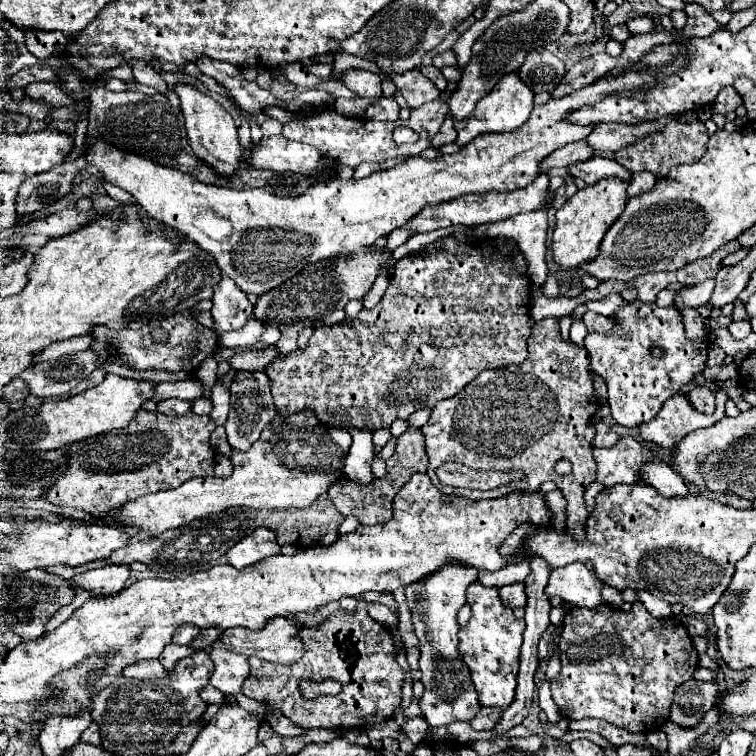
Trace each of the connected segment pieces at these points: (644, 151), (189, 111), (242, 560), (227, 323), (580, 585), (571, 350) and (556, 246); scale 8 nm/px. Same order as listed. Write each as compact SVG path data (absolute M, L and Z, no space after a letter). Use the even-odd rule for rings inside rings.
M675 118L663 130L651 132L649 136L617 150L615 160L625 164L625 168L631 172L647 170L647 172L653 172L657 178L665 178L665 176L669 176L669 170L673 166L693 164L697 158L701 158L707 150L707 140L709 140L709 132L707 132L705 124L701 124L701 120L691 120L687 124L681 124L679 118ZM621 158L625 158L625 160L621 160Z
M177 84L175 88L177 96L181 98L181 112L185 116L185 130L187 130L187 140L189 146L193 148L195 156L201 158L201 162L205 162L209 168L213 168L217 172L217 176L221 178L231 178L237 174L237 170L243 164L243 148L237 140L237 126L231 118L231 114L213 98L207 98L203 92L185 86L185 84Z
M257 528L257 532L243 538L237 546L233 546L229 550L227 562L241 570L245 566L257 564L279 552L281 552L281 546L275 542L275 532L271 532L267 528Z
M221 276L221 284L217 284L217 288L213 290L213 308L211 308L211 316L215 322L213 330L217 332L217 336L241 328L251 318L251 314L253 304L247 300L247 294L241 292L241 288L233 284L233 280Z
M573 562L551 572L545 594L559 596L561 600L571 602L573 606L593 610L607 604L601 596L601 588L603 588L601 580L585 564Z
M545 318L537 322L531 330L531 336L527 340L529 356L523 364L509 364L509 368L497 368L497 370L485 370L477 380L467 384L457 396L441 400L437 408L433 408L429 422L421 428L427 442L427 454L429 454L429 478L443 494L447 490L445 484L437 478L437 468L445 464L447 460L455 460L467 468L473 470L525 470L523 482L513 482L495 490L487 490L485 498L499 498L507 496L511 492L537 492L543 482L553 480L557 488L567 498L567 526L569 532L573 532L575 540L585 540L585 500L583 492L585 488L595 480L595 460L591 454L591 444L585 440L583 432L591 418L597 412L597 398L593 390L593 370L589 368L589 354L585 352L585 346L577 346L575 342L567 342L561 338L559 330L559 318ZM559 460L569 460L573 470L567 476L561 476L555 472L555 464Z
M605 178L597 182L595 186L587 186L583 190L577 190L563 208L557 210L557 222L553 230L553 260L563 270L577 270L583 262L593 260L599 252L599 244L607 232L607 228L613 226L613 222L621 216L625 202L627 202L627 184L619 178Z

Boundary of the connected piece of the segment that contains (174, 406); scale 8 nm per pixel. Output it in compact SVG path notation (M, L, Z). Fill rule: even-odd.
M167 398L167 400L157 402L157 410L165 416L179 416L179 414L185 414L191 410L191 402L179 400L179 398Z

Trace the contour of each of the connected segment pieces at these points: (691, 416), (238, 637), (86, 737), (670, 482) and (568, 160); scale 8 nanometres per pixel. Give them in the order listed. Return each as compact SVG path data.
M719 388L715 392L716 410L714 414L707 415L697 412L685 394L677 394L671 396L661 412L653 418L647 420L645 424L639 424L639 434L643 440L653 442L661 448L673 450L677 442L681 442L681 438L697 428L707 428L713 426L725 416L725 402L729 400L727 392L723 388Z
M273 618L259 632L229 628L221 634L221 642L227 650L257 656L275 664L293 664L303 656L303 644L299 638L301 624L289 618Z
M91 722L91 724L89 724L89 728L83 732L81 742L95 744L95 746L99 746L99 744L101 744L101 734L99 734L99 728L97 728L97 724L95 724L95 722Z
M657 458L649 460L641 466L639 480L653 486L663 496L685 496L685 494L689 494L687 486L683 484L683 478L677 472L673 472L671 466L667 466L665 462L661 462Z
M585 140L573 142L573 144L567 144L565 148L559 148L557 152L553 152L553 156L545 158L545 164L541 164L541 172L547 174L551 168L561 168L561 166L569 168L571 164L585 162L591 156L593 156L593 150Z

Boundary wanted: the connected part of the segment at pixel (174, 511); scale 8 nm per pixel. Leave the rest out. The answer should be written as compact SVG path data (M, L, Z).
M309 410L291 414L287 420L281 420L277 414L273 424L261 432L261 438L249 450L232 449L233 474L229 478L191 478L175 490L163 490L131 500L117 512L117 516L109 518L157 536L195 518L219 514L231 506L277 510L291 506L307 508L343 474L349 446L351 434L347 430L323 426Z

